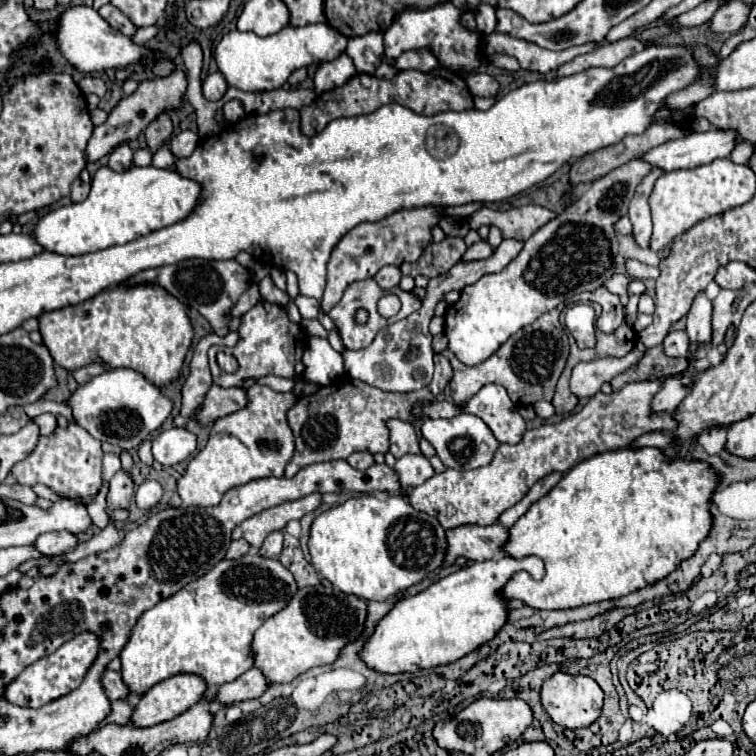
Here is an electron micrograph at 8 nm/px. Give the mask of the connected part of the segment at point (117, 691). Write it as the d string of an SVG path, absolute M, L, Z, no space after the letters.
M105 669L101 675L101 685L103 685L109 701L117 701L117 699L123 699L127 695L127 687L123 685L123 679L117 671Z

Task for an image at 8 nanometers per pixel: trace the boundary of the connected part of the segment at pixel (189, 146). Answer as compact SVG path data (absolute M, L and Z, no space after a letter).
M181 131L179 135L171 137L171 141L169 141L169 149L177 159L189 157L189 153L193 153L193 149L197 149L197 145L199 145L199 135L193 131Z

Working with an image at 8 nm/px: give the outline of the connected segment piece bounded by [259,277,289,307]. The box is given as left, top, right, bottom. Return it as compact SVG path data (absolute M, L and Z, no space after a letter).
M265 277L265 279L259 281L259 293L261 293L263 299L267 299L267 301L271 301L271 303L277 303L277 305L281 305L281 307L285 307L285 305L289 303L289 295L287 295L285 291L279 291L279 289L273 285L271 277Z

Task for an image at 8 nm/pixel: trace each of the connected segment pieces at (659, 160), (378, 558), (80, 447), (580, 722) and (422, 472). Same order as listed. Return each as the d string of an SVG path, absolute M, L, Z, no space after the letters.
M709 129L705 133L689 133L681 139L667 141L647 151L643 159L667 173L675 169L693 169L719 157L729 157L739 141L743 139L735 129Z
M361 495L319 513L311 523L307 547L311 565L321 577L331 581L333 587L367 601L387 601L441 567L447 541L445 529L439 525L439 521L435 517L429 517L427 513L415 511L403 497L391 495L389 499L381 501L375 495Z
M69 423L67 427L57 425L57 429L53 431L53 437L41 435L33 453L23 461L19 461L11 469L11 473L21 485L31 487L35 483L41 483L53 489L61 497L83 501L83 505L89 505L97 497L103 485L101 461L103 461L101 441L97 441L95 437L89 437L89 433L85 433L85 429L81 429L79 425Z
M555 673L543 681L541 687L541 705L549 713L549 717L567 729L589 727L599 715L603 707L603 691L601 687L585 675L569 675L569 673Z
M419 453L419 455L403 455L395 463L395 471L401 479L403 487L415 487L427 481L429 477L435 475L431 463Z

